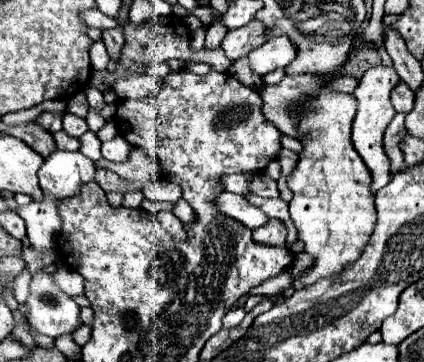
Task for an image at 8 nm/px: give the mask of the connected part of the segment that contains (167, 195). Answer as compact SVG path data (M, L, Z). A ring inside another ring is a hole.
M156 180L154 184L144 188L144 196L148 200L154 200L154 202L172 202L172 204L176 204L182 198L182 192L180 192L180 186L174 184L174 182Z

